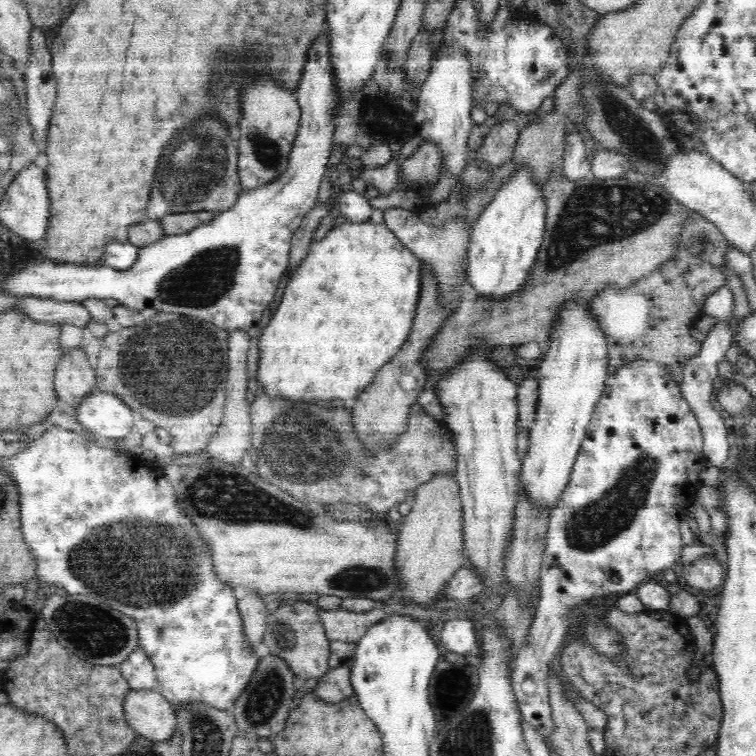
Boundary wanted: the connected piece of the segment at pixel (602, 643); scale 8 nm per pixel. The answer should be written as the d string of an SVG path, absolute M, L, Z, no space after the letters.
M625 594L600 595L599 597L590 597L578 601L570 610L570 614L564 614L561 620L564 620L565 636L564 647L572 644L573 641L580 641L590 649L595 650L599 656L606 656L610 659L619 658L620 654L626 652L627 640L619 630L612 627L608 623L606 617L612 610L618 608L620 598L624 598Z

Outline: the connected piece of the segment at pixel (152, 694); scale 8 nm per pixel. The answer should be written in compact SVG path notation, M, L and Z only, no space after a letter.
M130 689L124 698L127 723L148 739L166 739L174 733L177 719L168 699L156 690Z

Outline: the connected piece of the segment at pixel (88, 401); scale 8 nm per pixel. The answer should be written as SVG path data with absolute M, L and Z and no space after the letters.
M90 391L76 407L74 416L82 426L104 438L124 438L133 431L136 413L117 394Z

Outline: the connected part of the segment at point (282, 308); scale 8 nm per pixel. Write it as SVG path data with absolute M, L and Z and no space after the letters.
M348 221L335 227L319 242L311 244L306 258L293 270L288 279L287 287L276 311L271 314L267 326L261 330L258 340L258 372L256 372L258 384L262 385L262 389L268 395L280 395L280 397L284 395L290 399L323 398L329 401L339 397L345 400L359 397L362 391L375 380L376 374L394 358L400 347L407 341L415 320L420 289L422 289L422 259L418 258L414 251L408 250L391 228L384 226L383 223L374 224L372 221L364 223Z

